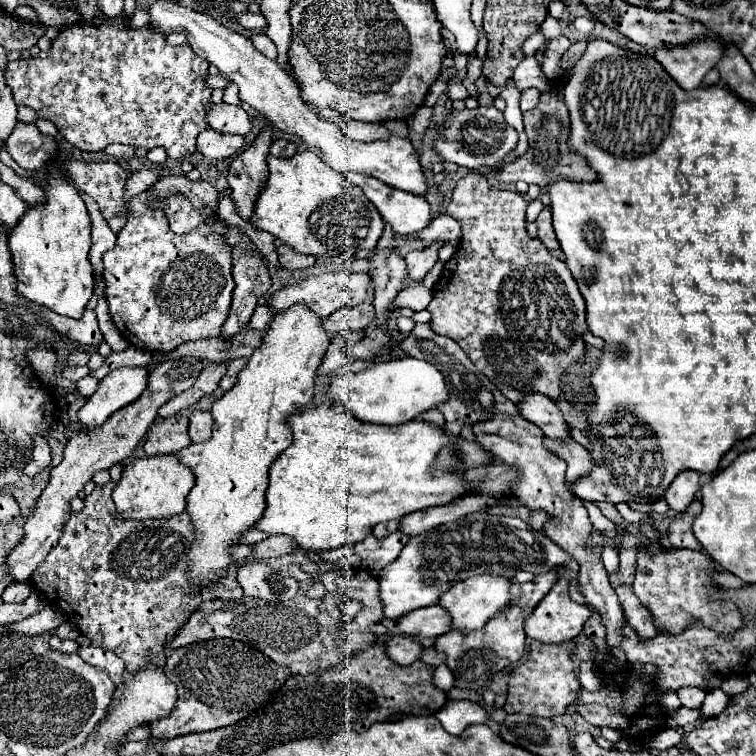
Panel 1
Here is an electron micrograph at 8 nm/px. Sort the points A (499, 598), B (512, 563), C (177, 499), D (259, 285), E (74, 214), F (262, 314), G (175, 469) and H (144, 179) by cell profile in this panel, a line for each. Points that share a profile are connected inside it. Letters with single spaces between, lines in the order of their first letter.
A
B
C G
D
E
F
H

